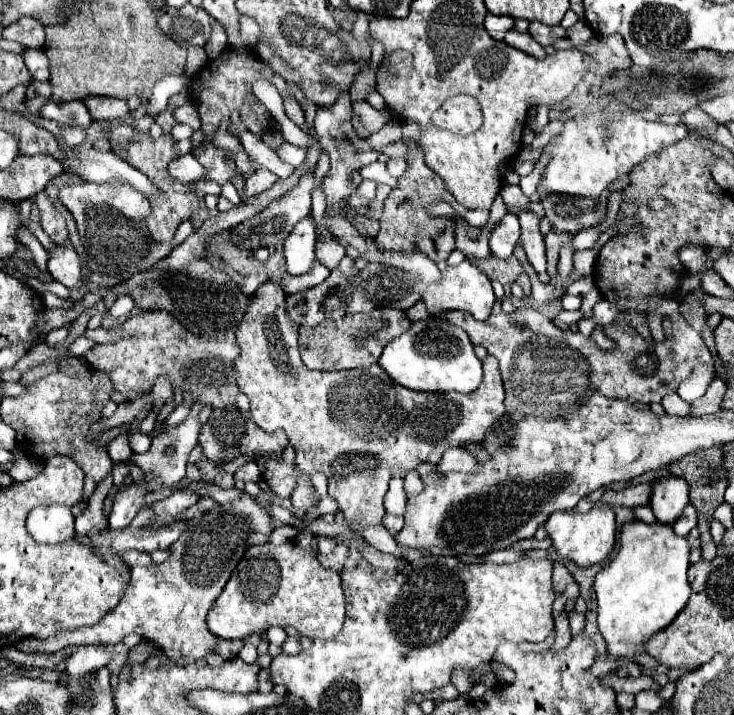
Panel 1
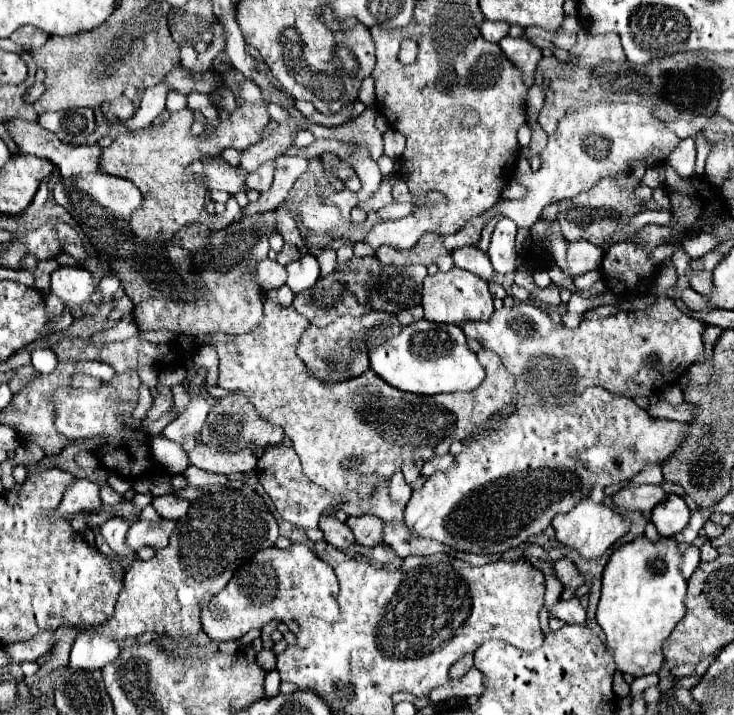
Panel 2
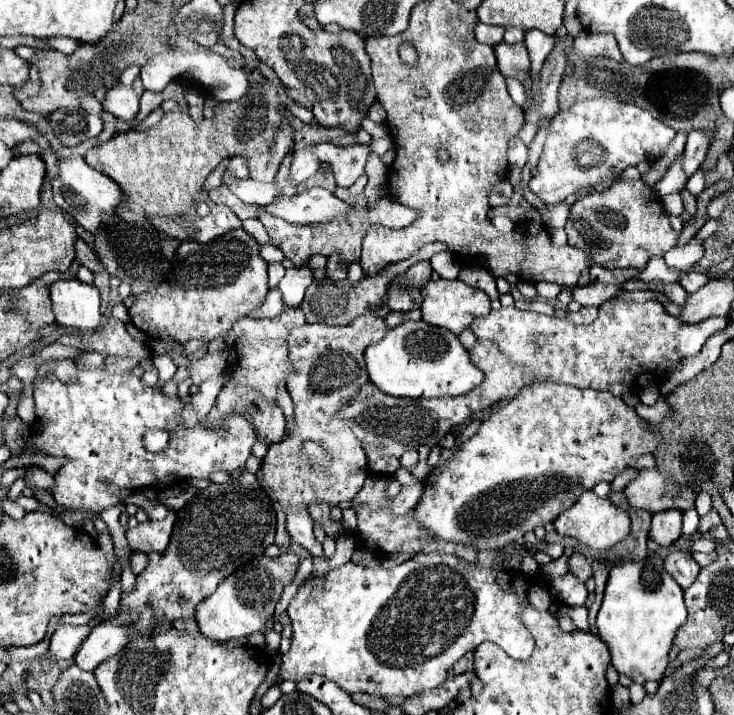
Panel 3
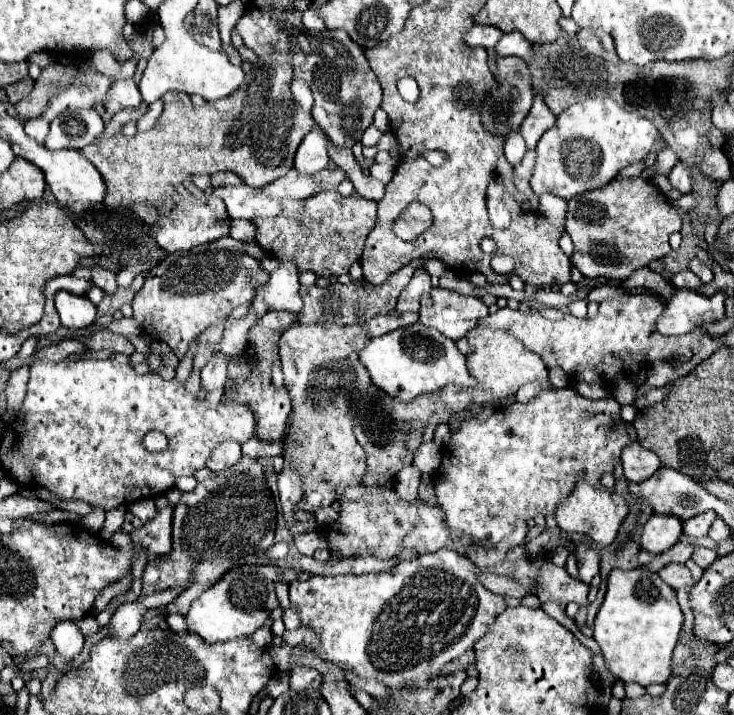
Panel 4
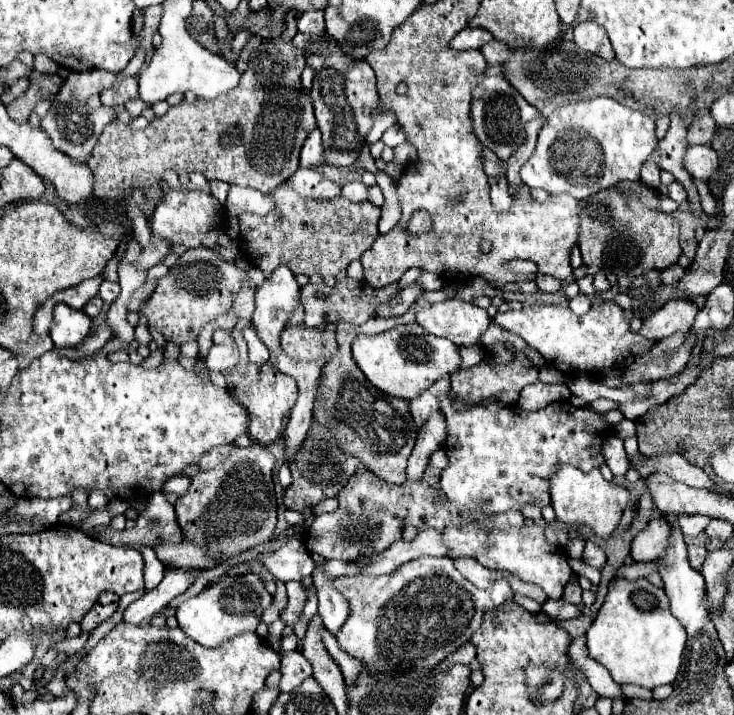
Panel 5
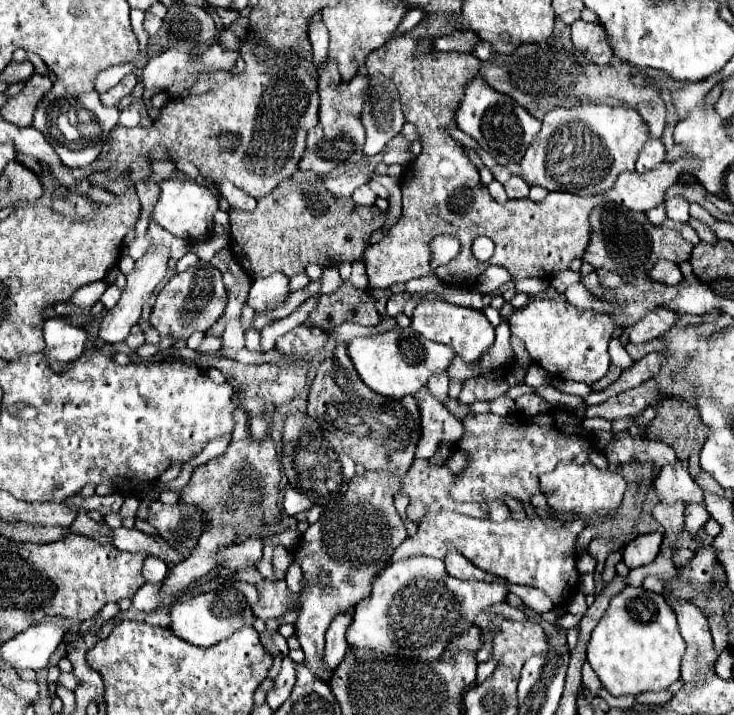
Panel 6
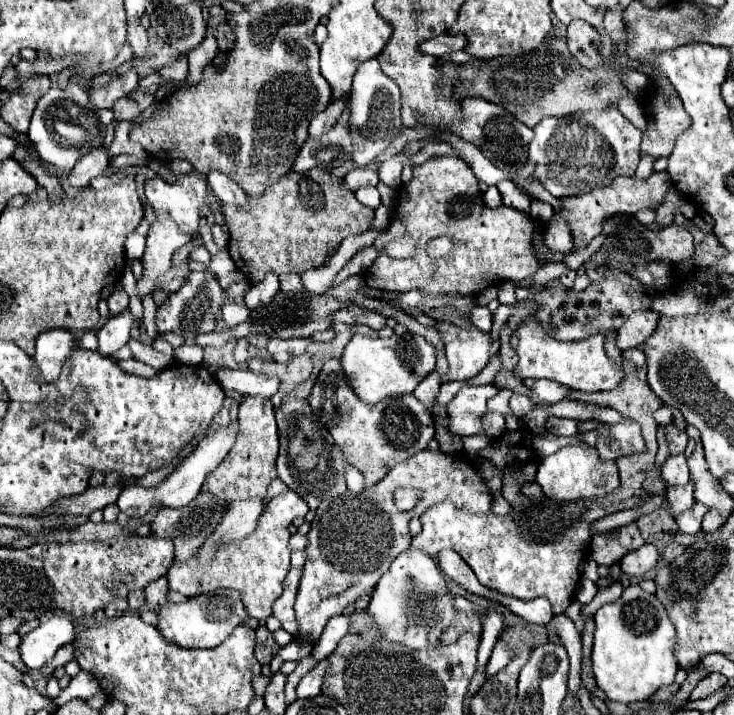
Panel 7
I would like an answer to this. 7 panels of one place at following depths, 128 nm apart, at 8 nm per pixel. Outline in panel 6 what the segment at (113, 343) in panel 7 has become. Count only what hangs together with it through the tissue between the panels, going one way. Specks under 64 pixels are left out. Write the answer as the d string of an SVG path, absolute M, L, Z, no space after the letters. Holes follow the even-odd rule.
M152 246L146 250L146 254L136 262L134 270L126 276L126 288L122 290L122 298L120 304L116 304L112 310L106 312L106 316L100 322L100 340L106 344L118 344L124 342L126 336L130 334L130 328L138 322L140 314L142 314L142 306L148 302L148 298L152 296L154 288L158 286L158 282L164 280L166 272L168 272L168 258L170 258L170 250L154 250Z

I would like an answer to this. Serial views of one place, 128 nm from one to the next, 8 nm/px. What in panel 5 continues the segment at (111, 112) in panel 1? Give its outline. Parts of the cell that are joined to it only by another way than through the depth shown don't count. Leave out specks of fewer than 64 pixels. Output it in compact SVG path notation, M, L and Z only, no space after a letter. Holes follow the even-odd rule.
M130 76L122 82L116 82L112 88L100 92L100 98L102 98L104 106L112 106L112 108L124 106L128 100L138 98L138 82L136 82L136 78Z

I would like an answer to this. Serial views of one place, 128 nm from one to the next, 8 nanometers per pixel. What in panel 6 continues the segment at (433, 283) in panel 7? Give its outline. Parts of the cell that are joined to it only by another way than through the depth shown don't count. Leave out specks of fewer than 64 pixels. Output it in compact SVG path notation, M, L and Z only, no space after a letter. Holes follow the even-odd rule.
M432 18L426 22L420 22L412 32L396 38L394 42L374 50L368 60L366 60L366 68L368 72L380 72L386 78L390 78L396 88L400 90L400 102L402 102L402 112L406 122L414 124L420 132L420 140L422 140L422 154L410 164L410 168L404 172L402 180L400 180L400 188L402 188L402 218L398 220L396 226L392 226L386 236L374 244L368 246L364 252L364 266L368 272L368 282L370 288L390 288L394 284L406 284L412 278L424 278L424 276L436 276L438 280L442 280L444 284L474 284L480 274L496 264L506 268L514 280L522 280L522 278L530 278L530 276L538 276L538 278L552 278L554 274L566 270L570 266L570 262L574 258L582 258L586 248L588 248L588 240L590 240L590 212L592 208L596 208L598 204L606 204L606 202L614 202L620 204L628 210L638 210L638 212L646 212L650 208L656 208L664 202L664 194L670 186L678 184L680 180L680 172L676 170L674 164L662 162L660 166L656 166L654 170L646 172L646 174L638 174L638 172L622 172L618 176L618 180L614 182L614 186L598 196L576 196L570 192L550 192L546 196L544 202L534 204L528 198L522 200L510 200L508 204L498 204L490 198L486 186L480 186L480 176L476 166L468 160L468 156L464 154L464 148L448 136L448 132L444 130L446 124L454 124L454 112L458 108L458 102L464 96L464 88L466 84L478 74L480 68L480 60L474 54L460 54L460 52L436 52L432 50L430 54L420 54L416 56L416 40L418 38L436 38L442 34L450 34L454 30L460 28L460 22L448 22L444 18ZM438 234L452 234L456 238L460 238L462 250L460 254L452 260L452 264L448 266L440 266L440 268L432 268L430 266L430 250L428 250L428 242L430 238L438 236ZM478 236L488 236L494 244L494 256L488 262L480 262L474 258L470 246L472 240Z

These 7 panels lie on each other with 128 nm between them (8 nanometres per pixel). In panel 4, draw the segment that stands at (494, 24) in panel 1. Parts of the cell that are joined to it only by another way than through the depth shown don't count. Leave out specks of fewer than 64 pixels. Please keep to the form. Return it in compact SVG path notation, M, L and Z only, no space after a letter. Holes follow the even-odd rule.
M474 24L472 30L468 30L468 34L464 34L464 42L468 46L482 46L486 50L494 48L496 42L500 40L502 32L494 26L482 26L482 24Z

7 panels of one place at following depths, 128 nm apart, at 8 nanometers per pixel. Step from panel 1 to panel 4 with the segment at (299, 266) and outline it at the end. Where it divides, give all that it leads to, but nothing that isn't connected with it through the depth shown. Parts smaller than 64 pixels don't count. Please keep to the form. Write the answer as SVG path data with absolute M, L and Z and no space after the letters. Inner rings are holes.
M282 262L266 282L264 302L268 312L292 312L298 314L302 310L300 300L300 284L298 284L298 268L294 262Z

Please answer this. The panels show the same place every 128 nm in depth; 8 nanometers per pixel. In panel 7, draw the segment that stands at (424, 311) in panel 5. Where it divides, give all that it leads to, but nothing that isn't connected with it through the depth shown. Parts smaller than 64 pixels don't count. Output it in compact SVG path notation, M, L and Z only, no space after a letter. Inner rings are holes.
M438 322L434 326L440 338L444 340L448 372L442 376L442 384L446 382L464 382L476 376L488 362L490 336L480 332L478 328L464 330L456 324Z

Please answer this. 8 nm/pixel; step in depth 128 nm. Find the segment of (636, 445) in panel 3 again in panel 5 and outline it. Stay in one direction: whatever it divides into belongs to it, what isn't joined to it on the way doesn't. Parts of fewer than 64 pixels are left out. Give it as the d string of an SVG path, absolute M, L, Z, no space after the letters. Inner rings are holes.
M442 394L440 410L448 418L448 440L444 452L450 460L448 468L440 474L440 486L448 500L458 504L460 512L482 510L486 514L498 514L518 510L522 504L536 504L542 508L550 504L550 474L554 474L562 464L572 464L582 472L590 472L604 462L602 442L610 434L610 430L602 422L602 416L592 408L574 408L570 402L552 402L536 412L526 412L518 406L508 406L500 412L490 412L484 406L474 406L474 410L456 412L450 404L448 394Z

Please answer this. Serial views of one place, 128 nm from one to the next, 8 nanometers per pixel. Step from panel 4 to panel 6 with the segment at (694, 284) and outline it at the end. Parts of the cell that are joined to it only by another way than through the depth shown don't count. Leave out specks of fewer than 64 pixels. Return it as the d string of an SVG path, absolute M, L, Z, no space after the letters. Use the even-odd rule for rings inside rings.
M660 260L660 264L656 264L648 276L650 276L650 280L658 280L668 286L676 286L682 280L680 268L672 262L666 262L666 260Z

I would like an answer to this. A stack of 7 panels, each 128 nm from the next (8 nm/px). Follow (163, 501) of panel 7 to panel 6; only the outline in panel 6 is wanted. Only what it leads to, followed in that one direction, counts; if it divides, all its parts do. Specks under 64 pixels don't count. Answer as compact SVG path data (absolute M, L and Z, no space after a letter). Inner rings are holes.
M126 496L124 498L124 504L120 508L120 516L126 518L126 516L136 516L136 510L140 506L140 498L138 496Z

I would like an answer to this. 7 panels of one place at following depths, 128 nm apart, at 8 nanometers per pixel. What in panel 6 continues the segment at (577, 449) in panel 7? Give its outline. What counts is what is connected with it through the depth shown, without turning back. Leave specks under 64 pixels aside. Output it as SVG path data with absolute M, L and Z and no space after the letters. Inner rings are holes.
M568 460L568 462L560 462L552 472L542 474L540 488L554 510L576 512L582 516L608 516L620 506L622 494L626 490L626 480L616 472L616 468L600 470L592 462L576 464Z

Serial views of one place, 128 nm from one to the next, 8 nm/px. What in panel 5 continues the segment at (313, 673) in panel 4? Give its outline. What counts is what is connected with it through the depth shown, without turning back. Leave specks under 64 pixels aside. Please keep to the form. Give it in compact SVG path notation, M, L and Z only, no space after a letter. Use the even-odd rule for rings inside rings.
M294 650L294 652L282 654L280 672L282 672L280 692L292 692L294 688L298 688L302 684L304 678L308 678L312 674L312 668L310 668L308 660L298 650Z

